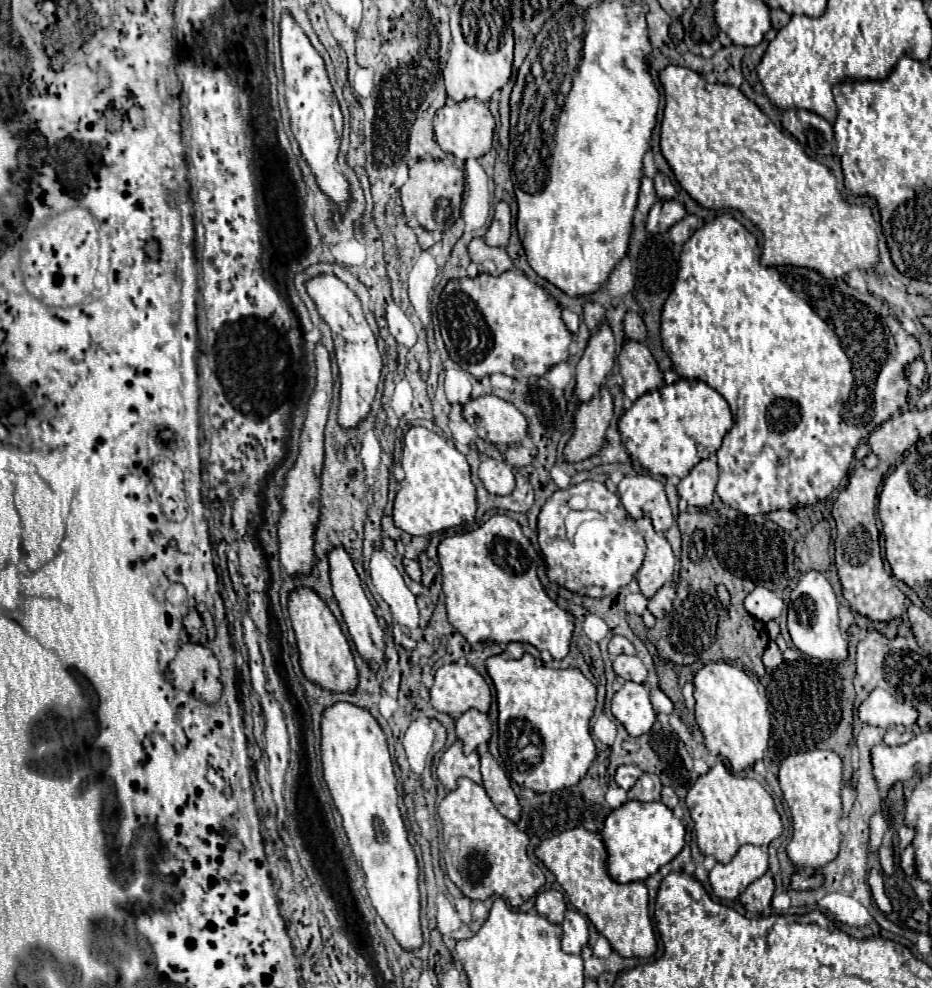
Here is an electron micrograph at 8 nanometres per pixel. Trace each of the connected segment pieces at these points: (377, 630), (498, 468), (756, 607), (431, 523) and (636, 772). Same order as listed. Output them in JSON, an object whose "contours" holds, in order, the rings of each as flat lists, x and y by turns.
{"contours":[[[332,549,328,553,328,559,330,559,330,579,332,579,332,589,334,589,334,597,340,605,340,611,342,611,342,617,344,617,344,623,348,625,348,631,350,631,350,637,358,649,358,653,362,655,362,659,374,669,374,671,380,671,386,663,386,655,384,655,384,629,380,627,376,615,374,615,374,609,360,585,360,577,352,565,352,559,350,555,344,551,344,549]],[[484,459,478,471,484,487,492,495,508,495,516,487,514,473,508,463,498,461,498,459]],[[758,585,758,587,746,597,744,607,746,607,746,611,748,611,750,615,754,615,756,619,768,623,768,621,780,617,782,609,784,609,784,603,782,603,782,599,780,599,774,591]],[[410,427,404,435,402,469,406,477,394,499,396,527,410,535,430,535,474,521,476,487,470,477,470,465,452,441,426,427]],[[622,765,622,767,618,767,618,771,616,771,616,775,614,775,614,781,628,791,642,773,644,773,644,771,642,771,640,767,636,767,636,765]]]}

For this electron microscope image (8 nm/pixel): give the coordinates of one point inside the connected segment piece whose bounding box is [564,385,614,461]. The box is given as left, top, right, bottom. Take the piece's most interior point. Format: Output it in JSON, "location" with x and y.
{"location":[592,418]}

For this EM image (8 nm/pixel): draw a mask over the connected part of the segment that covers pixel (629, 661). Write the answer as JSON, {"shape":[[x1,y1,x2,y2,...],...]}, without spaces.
{"shape":[[618,655,614,659,614,671,624,681,634,681,634,683,644,683,646,681,646,667,642,665,642,661,636,655,634,657]]}

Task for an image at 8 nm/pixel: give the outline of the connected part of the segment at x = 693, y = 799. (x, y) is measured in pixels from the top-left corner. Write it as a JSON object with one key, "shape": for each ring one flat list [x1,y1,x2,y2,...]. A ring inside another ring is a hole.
{"shape":[[716,763,706,775,698,777,686,795,686,805,696,825,696,841,704,855,716,855,720,863,732,861,742,845,768,847,770,841,782,835,784,825,772,795,762,783,750,777,738,777,724,763]]}

